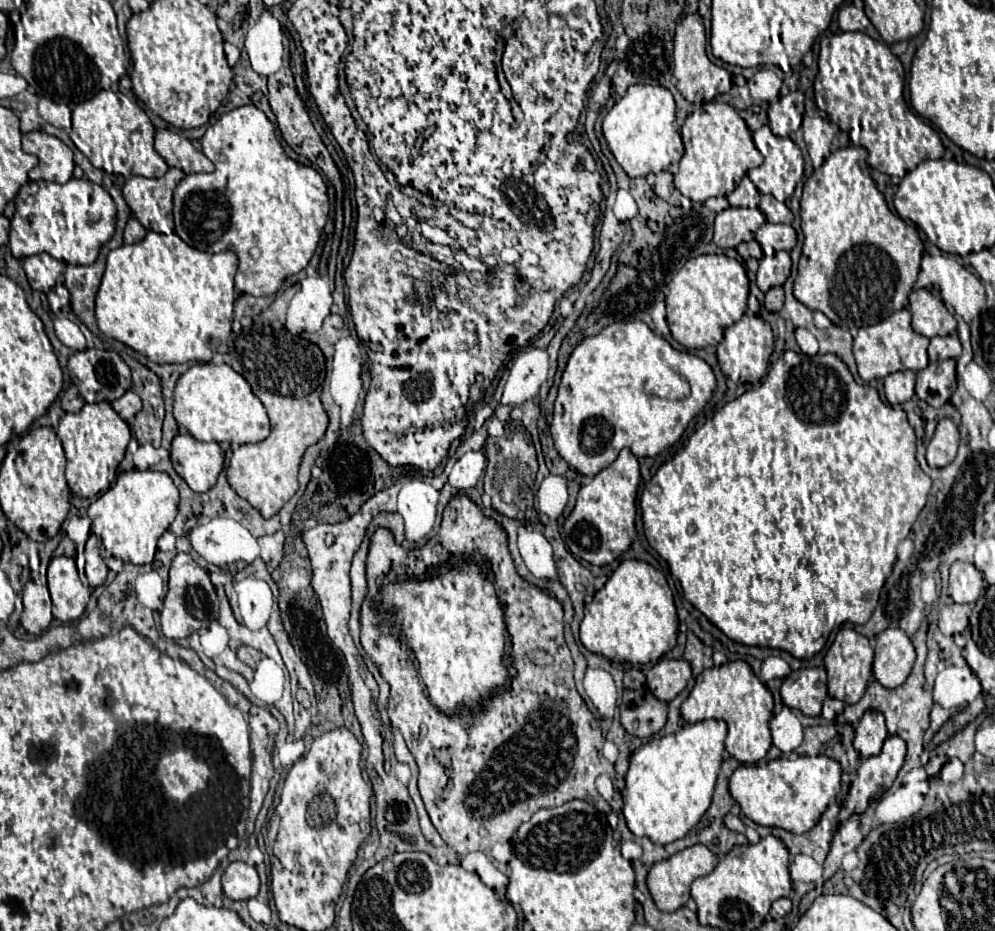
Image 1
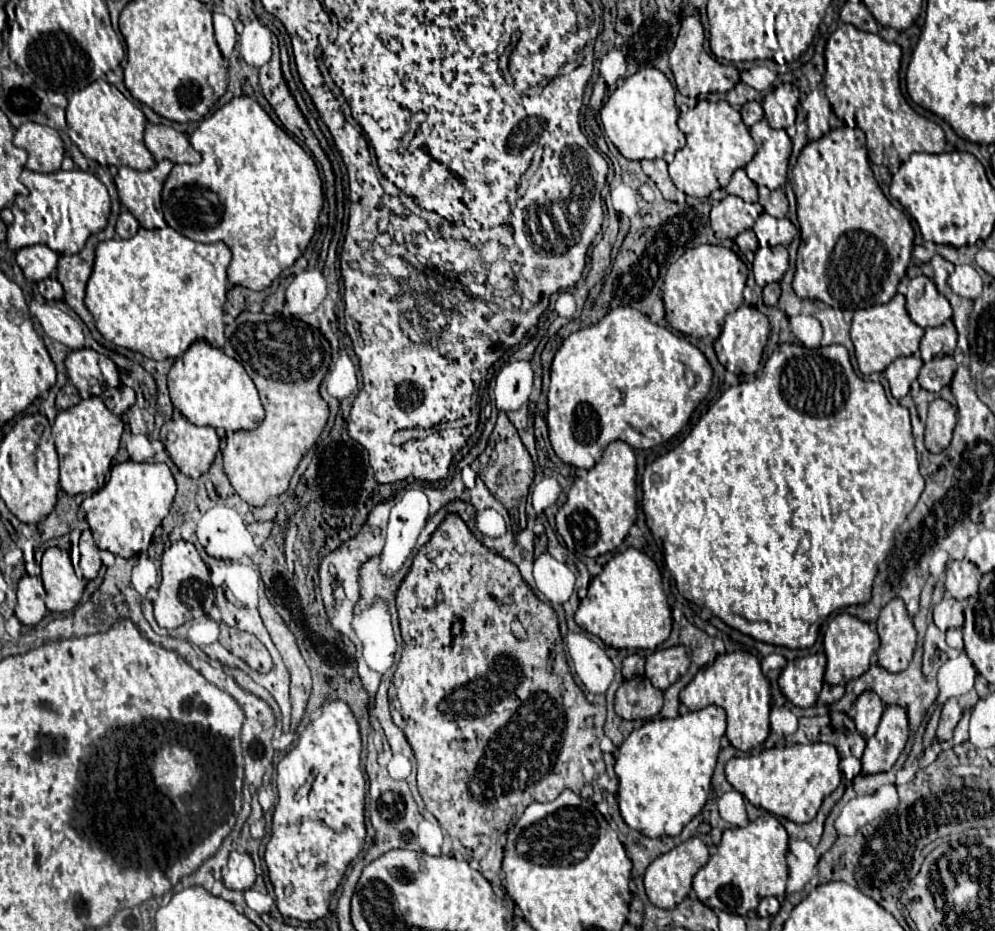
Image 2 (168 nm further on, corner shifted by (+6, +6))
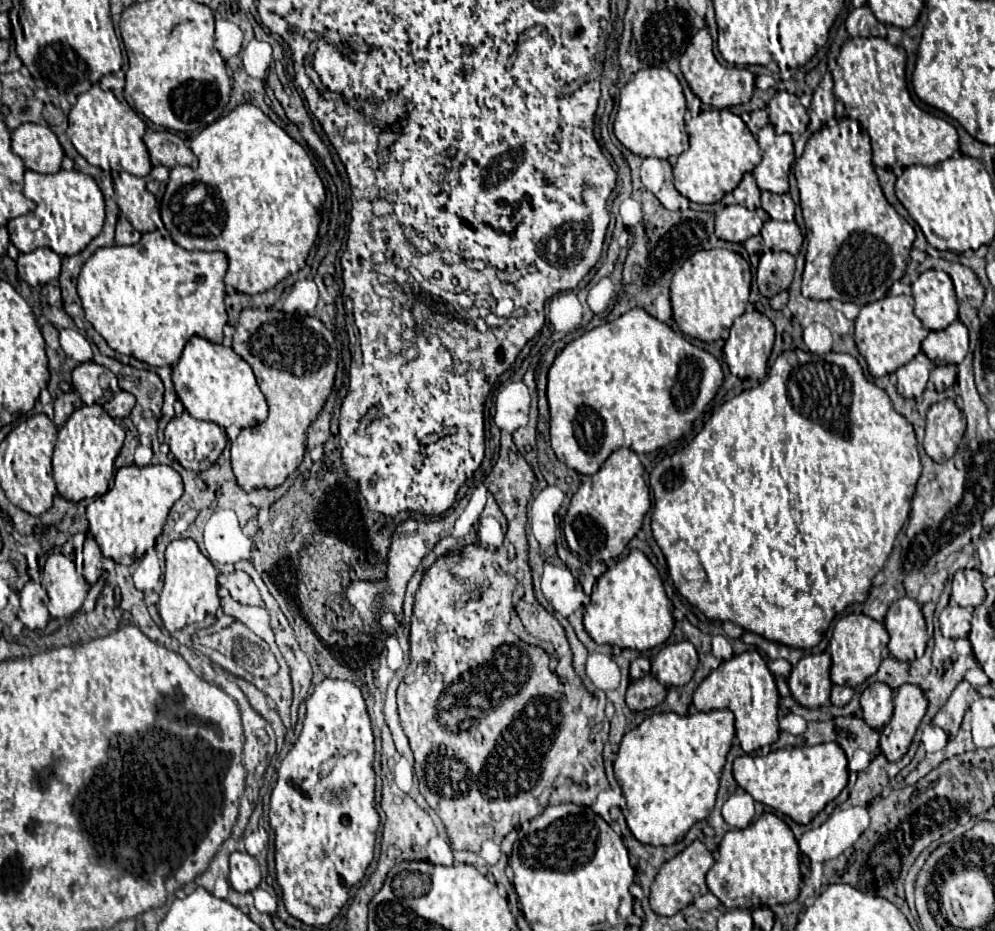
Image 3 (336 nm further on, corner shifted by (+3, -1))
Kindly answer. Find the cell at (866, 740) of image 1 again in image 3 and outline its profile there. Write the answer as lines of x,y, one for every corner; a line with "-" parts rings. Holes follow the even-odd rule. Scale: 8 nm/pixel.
870,684
860,698
860,706
862,706
862,714
864,714
864,722
870,728
882,730
888,720
892,718
892,696
894,692
886,686
886,684

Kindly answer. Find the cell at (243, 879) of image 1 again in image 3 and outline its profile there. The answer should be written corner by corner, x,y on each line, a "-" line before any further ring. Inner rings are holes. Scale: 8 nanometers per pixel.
234,852
230,856
230,886
236,892
252,892
260,884
258,862
246,852

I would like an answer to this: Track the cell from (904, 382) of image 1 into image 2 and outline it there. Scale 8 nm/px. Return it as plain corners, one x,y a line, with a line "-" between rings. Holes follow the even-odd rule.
897,357
887,369
885,369
885,377
889,381
891,393
895,399
901,399
909,393
911,383
915,381
915,377
919,375
919,369
923,367
923,361
917,357

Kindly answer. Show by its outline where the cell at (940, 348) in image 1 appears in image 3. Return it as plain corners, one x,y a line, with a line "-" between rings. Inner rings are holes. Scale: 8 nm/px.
956,320
940,332
930,332
922,342
922,352
932,362
944,360
948,364
960,364
968,352
968,328

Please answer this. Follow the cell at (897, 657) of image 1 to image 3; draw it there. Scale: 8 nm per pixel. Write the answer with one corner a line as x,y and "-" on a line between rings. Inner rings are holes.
912,598
896,600
888,608
884,626
890,634
888,652
892,658
908,662
924,654
924,648
928,644
926,624
920,606

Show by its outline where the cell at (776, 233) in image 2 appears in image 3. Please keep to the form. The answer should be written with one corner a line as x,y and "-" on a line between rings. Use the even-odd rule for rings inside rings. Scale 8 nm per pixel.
768,220
762,228
762,238
764,244
774,250
774,252
790,252
798,254
802,248
804,238
796,222
778,222
778,220

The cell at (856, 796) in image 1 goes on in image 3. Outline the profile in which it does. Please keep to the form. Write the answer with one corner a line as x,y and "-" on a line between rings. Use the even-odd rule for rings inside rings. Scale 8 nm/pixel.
904,684
894,692
894,716
880,732
880,752
888,762
896,762
908,752
926,706
926,698
918,686

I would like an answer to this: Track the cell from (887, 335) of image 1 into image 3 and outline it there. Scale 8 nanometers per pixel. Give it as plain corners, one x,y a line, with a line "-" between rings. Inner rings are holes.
902,294
886,296
884,300
872,302
860,310
860,316
856,318
856,346
858,350
862,350
862,356
868,364
868,372
872,378
896,372
896,368
908,364
920,352
920,344
928,336
928,332
922,328
912,308
914,298

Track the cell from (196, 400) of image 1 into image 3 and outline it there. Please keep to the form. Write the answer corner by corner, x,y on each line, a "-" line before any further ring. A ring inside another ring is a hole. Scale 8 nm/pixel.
190,338
182,358
172,370
174,390
186,412
196,420
214,422
220,428
236,424
238,428
252,428
262,424
268,416
266,398
260,392
252,368
232,350
220,344
212,344
204,338

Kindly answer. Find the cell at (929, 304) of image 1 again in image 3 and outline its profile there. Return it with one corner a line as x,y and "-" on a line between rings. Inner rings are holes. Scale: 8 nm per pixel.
926,270
912,284
914,314
926,330
944,330
958,320
958,302
946,272

